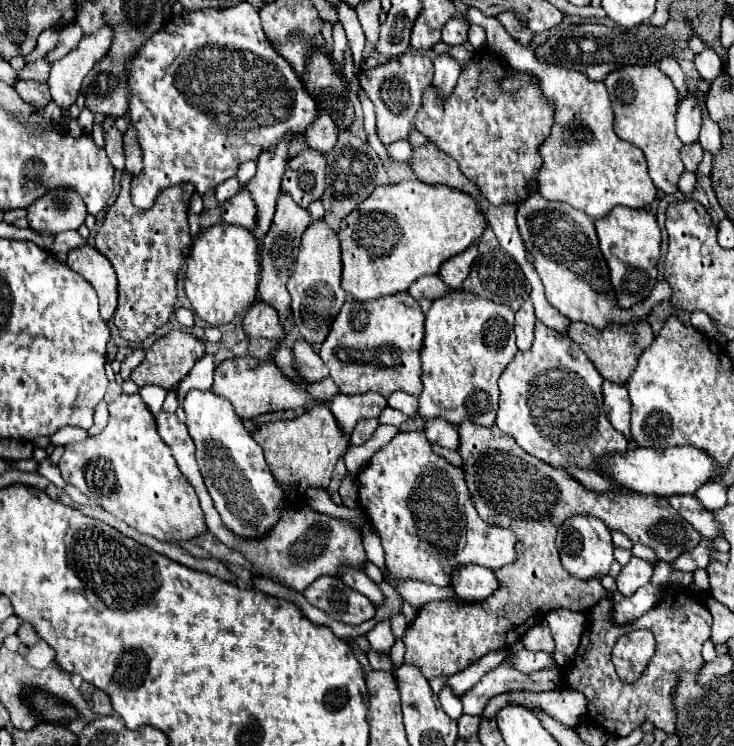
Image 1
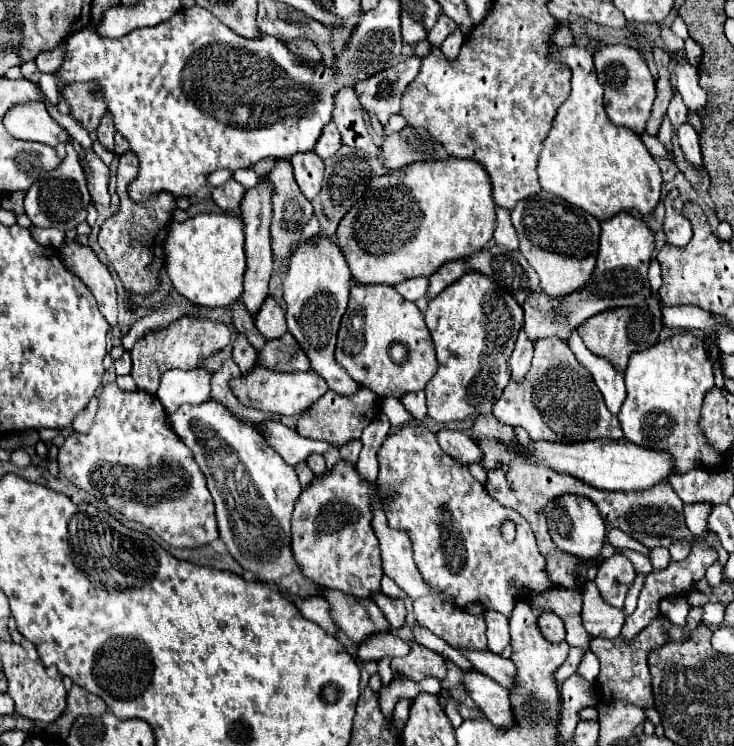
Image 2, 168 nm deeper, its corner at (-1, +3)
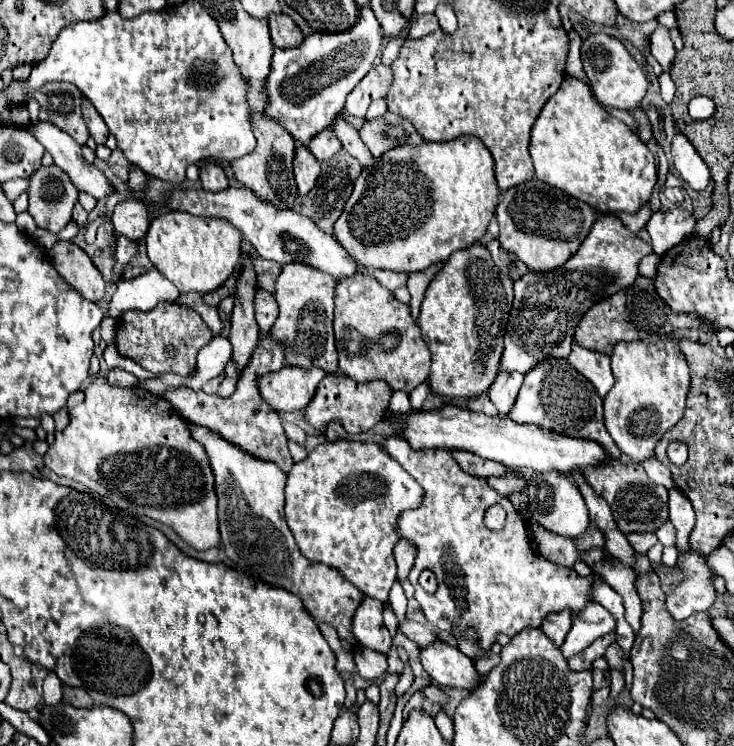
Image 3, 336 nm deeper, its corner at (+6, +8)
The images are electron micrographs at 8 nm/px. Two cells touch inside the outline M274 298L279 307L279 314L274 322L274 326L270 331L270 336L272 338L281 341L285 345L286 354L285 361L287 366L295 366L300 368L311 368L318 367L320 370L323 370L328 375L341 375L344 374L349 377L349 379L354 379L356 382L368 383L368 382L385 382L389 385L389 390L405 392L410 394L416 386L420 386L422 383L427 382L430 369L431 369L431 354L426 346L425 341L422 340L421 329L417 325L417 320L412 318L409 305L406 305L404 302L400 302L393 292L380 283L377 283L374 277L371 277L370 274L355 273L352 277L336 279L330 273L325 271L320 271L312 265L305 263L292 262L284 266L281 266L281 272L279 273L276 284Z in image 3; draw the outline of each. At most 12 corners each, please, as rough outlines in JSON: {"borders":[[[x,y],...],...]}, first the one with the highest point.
{"borders":[[[281,266],[269,334],[287,366],[341,375],[336,277]],[[355,273],[336,284],[341,374],[410,394],[431,354],[409,305]]]}

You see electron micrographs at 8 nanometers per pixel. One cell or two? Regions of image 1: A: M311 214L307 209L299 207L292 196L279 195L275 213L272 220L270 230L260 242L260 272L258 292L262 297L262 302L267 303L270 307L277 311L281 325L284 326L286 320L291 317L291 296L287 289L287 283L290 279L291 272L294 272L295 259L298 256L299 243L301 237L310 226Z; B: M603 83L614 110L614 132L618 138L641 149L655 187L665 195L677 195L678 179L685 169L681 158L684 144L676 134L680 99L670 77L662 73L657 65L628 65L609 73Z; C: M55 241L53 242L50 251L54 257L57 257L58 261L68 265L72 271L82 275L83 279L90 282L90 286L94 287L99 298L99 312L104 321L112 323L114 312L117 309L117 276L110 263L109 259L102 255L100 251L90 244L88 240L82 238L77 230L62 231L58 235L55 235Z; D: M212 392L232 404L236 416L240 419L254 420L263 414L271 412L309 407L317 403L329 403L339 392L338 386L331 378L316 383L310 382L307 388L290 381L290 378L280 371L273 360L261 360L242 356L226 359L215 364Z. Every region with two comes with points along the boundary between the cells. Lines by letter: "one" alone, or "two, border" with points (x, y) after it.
A: one
B: one
C: two, border (87, 244), (85, 243), (73, 248), (67, 254), (65, 263)
D: one

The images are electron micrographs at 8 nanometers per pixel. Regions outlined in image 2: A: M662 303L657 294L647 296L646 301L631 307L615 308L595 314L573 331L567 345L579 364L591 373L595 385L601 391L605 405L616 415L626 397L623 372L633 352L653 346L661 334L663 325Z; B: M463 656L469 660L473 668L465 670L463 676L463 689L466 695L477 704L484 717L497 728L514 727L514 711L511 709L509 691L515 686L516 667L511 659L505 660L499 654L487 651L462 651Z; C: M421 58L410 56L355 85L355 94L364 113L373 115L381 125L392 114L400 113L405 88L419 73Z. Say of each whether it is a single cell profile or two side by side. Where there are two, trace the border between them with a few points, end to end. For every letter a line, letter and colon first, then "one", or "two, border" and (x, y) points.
A: two, border (576, 331), (586, 347), (595, 354), (604, 357), (621, 373)
B: two, border (473, 668), (488, 675), (508, 691)
C: one

